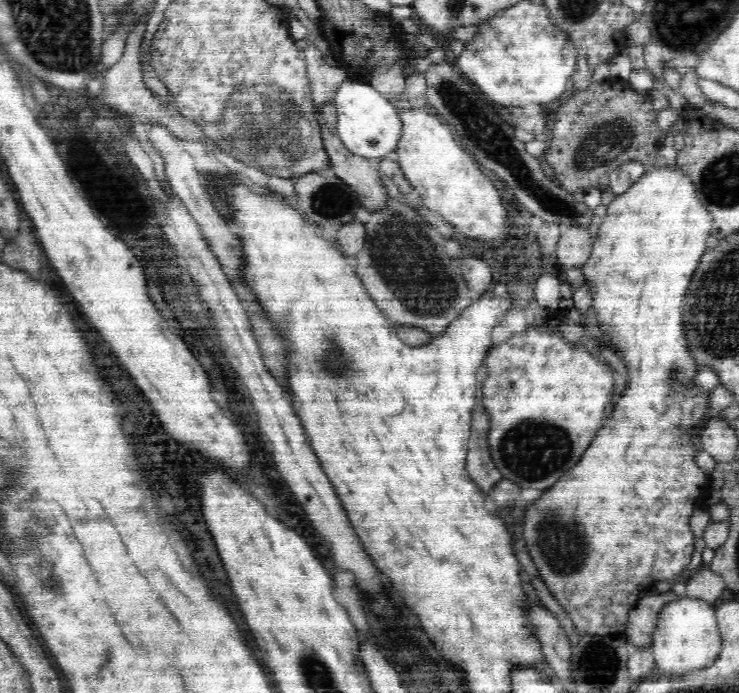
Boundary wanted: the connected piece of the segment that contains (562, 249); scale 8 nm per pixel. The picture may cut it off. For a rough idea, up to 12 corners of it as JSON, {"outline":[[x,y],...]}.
{"outline":[[570,226],[560,235],[554,261],[582,267],[591,255],[588,230]]}

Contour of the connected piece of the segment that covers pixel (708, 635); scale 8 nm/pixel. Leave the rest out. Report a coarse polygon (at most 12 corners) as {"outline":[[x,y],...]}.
{"outline":[[674,600],[658,615],[659,673],[712,664],[720,632],[712,604]]}

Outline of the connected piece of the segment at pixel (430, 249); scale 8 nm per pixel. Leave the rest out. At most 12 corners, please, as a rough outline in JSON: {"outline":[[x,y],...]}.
{"outline":[[408,202],[369,211],[357,277],[390,325],[444,334],[475,299]]}

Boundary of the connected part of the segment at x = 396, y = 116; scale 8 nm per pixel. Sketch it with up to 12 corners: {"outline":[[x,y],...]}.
{"outline":[[342,80],[336,135],[350,152],[392,156],[398,109],[371,84]]}

